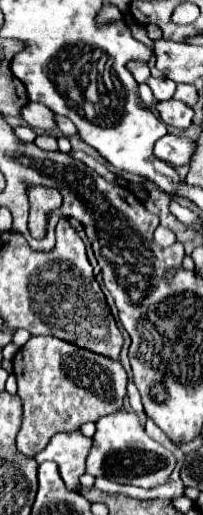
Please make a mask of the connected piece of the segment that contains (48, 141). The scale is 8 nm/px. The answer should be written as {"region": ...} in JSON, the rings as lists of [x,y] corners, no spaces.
{"region":[[[39,133],[35,139],[35,145],[45,149],[45,151],[55,151],[57,149],[57,139],[51,133]]]}

